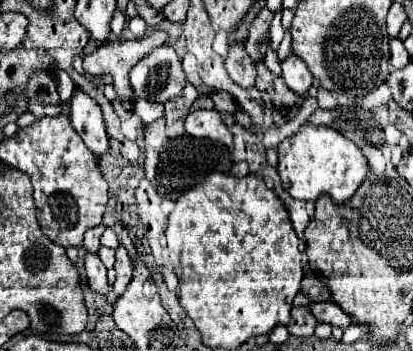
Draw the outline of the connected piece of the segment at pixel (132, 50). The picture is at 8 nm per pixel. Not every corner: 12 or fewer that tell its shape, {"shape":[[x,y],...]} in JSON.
{"shape":[[166,31],[114,39],[84,55],[84,71],[110,75],[120,99],[136,101],[130,69],[164,45]]}

